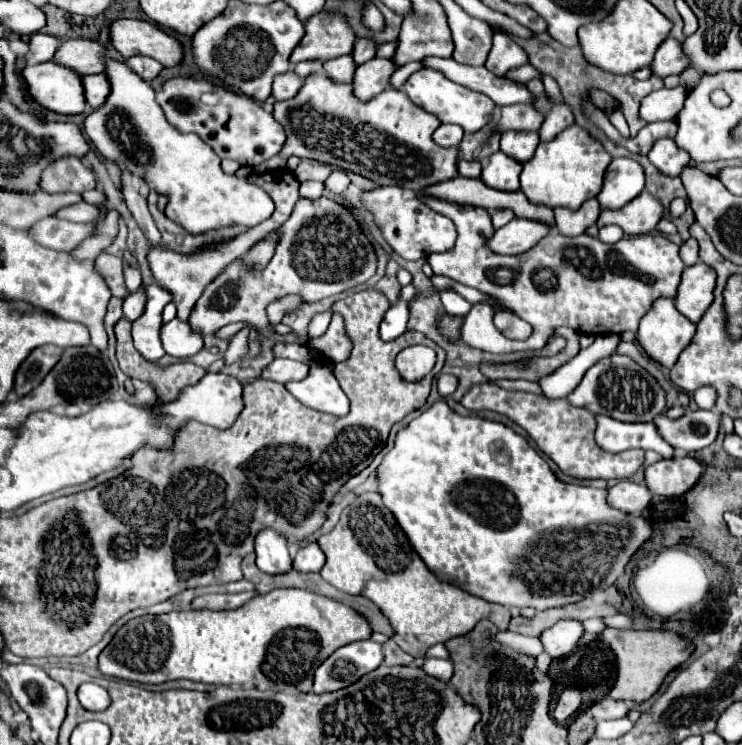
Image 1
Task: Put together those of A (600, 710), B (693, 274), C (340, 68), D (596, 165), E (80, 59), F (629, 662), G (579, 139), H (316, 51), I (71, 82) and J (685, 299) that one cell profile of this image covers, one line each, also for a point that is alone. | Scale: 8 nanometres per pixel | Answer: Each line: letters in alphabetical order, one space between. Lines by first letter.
A
B J
C
D G
E
F
H
I

